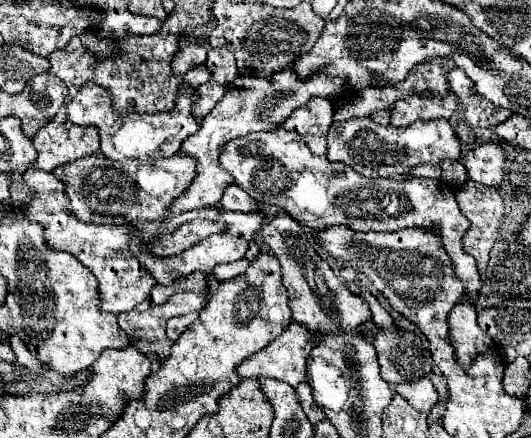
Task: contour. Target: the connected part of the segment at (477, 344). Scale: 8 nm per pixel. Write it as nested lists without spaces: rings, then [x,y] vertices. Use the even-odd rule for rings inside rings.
[[[460,303],[458,307],[454,307],[454,311],[450,311],[448,323],[450,323],[450,341],[458,351],[458,363],[462,363],[462,367],[466,367],[478,351],[490,349],[492,341],[478,327],[476,309],[470,307],[468,303]]]

